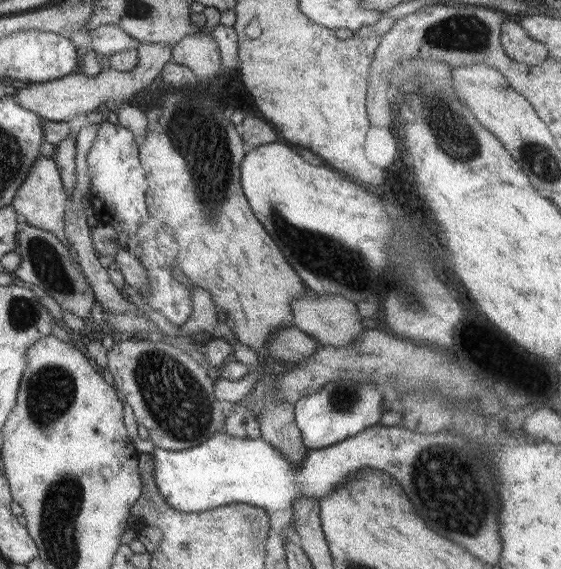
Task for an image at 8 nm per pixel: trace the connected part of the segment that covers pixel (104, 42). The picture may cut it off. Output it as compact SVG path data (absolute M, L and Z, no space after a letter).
M98 25L95 29L88 31L89 41L87 48L109 57L114 53L126 49L136 50L139 42L129 37L118 25Z

